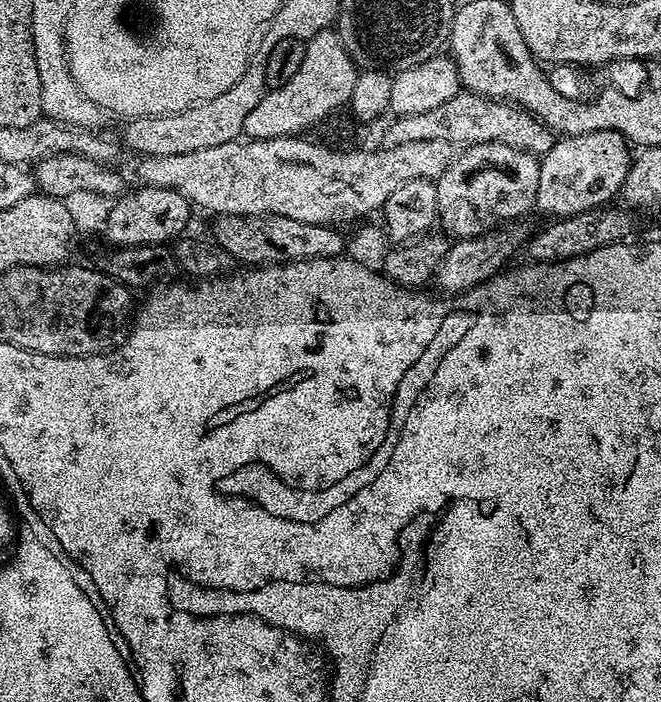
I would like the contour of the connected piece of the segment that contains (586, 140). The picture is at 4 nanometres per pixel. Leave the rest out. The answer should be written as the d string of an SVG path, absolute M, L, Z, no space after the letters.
M598 130L590 134L577 136L560 136L550 146L546 155L539 157L540 169L538 170L538 194L536 195L536 208L544 211L548 218L573 216L582 214L591 208L607 205L612 195L619 193L626 182L626 174L630 170L634 159L633 149L624 135L620 132Z

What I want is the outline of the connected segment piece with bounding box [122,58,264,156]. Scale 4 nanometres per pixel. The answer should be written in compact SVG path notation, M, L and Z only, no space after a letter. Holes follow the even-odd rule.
M254 59L245 72L248 80L244 79L244 84L236 84L220 97L187 108L180 116L172 116L172 120L152 120L152 124L132 124L132 132L122 132L123 142L144 156L169 156L186 154L190 150L206 150L206 146L222 146L237 139L244 131L246 114L250 114L248 104L244 104L244 100L252 100L252 104L258 106L256 96L264 96L260 92L260 68L263 65L263 59ZM192 120L196 120L196 132L192 132Z

